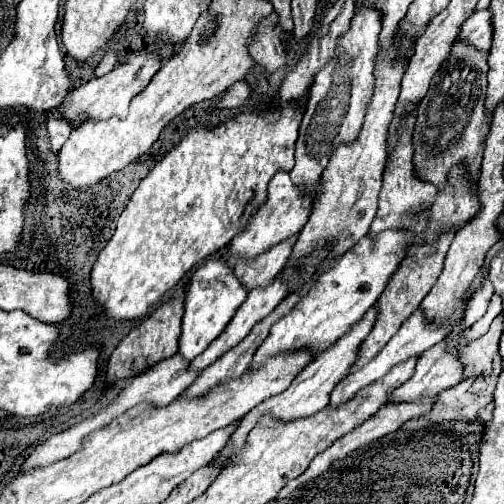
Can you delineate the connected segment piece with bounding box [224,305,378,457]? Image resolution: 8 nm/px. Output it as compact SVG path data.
M374 305L370 307L370 311L366 311L364 319L354 323L354 327L350 327L350 331L338 339L338 343L334 343L334 347L328 347L328 351L322 351L322 355L318 355L294 381L292 385L280 393L280 395L274 395L270 399L264 399L258 407L254 407L238 425L238 431L234 431L234 435L230 437L230 443L226 445L226 453L230 453L230 457L234 457L244 445L246 445L246 437L248 433L252 431L252 427L258 423L258 419L264 415L264 413L270 413L272 417L278 417L278 419L300 419L300 417L310 417L318 411L322 411L322 407L326 407L330 403L330 393L332 389L350 373L350 367L354 363L354 359L358 359L358 347L362 345L362 339L366 339L366 335L370 333L370 327L374 327L374 319L378 317L378 311L374 311Z

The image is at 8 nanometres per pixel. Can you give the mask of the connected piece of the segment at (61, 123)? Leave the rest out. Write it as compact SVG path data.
M48 115L48 133L50 133L50 141L52 141L54 151L58 151L66 143L70 131L72 131L72 127L66 119L62 119L58 115Z

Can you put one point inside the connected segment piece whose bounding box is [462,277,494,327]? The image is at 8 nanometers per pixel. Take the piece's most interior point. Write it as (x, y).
(478, 306)

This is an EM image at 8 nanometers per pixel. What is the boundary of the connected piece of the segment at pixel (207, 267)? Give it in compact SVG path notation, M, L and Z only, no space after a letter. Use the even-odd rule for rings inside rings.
M208 259L202 267L198 267L190 279L186 303L184 303L184 319L182 319L182 335L180 335L180 349L188 361L200 355L230 323L236 309L242 301L246 301L248 291L236 279L234 269L228 265L226 259Z

